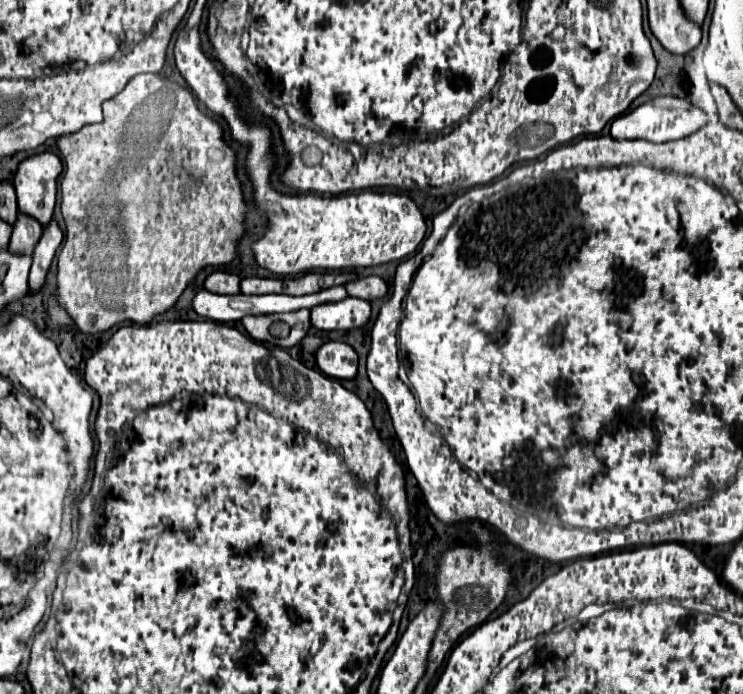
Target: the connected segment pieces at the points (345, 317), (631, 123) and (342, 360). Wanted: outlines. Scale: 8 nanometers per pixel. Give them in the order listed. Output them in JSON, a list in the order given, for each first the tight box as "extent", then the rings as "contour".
[{"extent":[310,298,370,330],"contour":[[[344,298],[330,304],[318,304],[310,310],[310,322],[318,330],[350,330],[364,326],[370,318],[370,304],[362,298]]]},{"extent":[610,96,708,142],"contour":[[[656,96],[648,102],[644,102],[642,106],[634,108],[630,114],[618,116],[612,122],[610,128],[610,136],[616,140],[650,140],[650,142],[670,142],[670,140],[680,140],[686,138],[690,134],[694,134],[696,130],[700,130],[704,124],[708,122],[708,116],[704,110],[692,106],[686,98],[680,96]]]},{"extent":[316,342,358,380],"contour":[[[324,342],[316,352],[318,368],[336,380],[350,380],[358,370],[358,356],[344,342]]]}]

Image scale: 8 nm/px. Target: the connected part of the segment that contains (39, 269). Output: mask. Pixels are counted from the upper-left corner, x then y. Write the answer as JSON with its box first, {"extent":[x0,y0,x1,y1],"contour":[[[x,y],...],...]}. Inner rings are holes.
{"extent":[30,218,62,292],"contour":[[[52,218],[34,248],[34,260],[32,260],[32,268],[30,268],[30,290],[32,292],[42,288],[44,276],[50,268],[50,262],[56,254],[56,248],[60,246],[60,242],[62,242],[62,230],[58,228],[58,222]]]}

